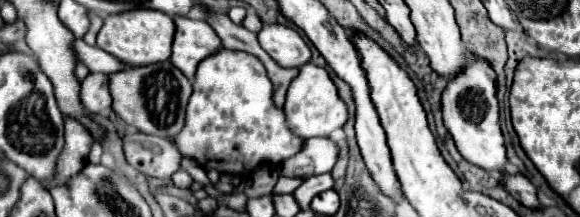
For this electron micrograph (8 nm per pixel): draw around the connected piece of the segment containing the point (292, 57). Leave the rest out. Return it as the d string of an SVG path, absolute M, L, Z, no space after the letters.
M282 24L264 26L258 34L260 46L278 62L282 68L300 68L310 62L312 52L300 34Z

